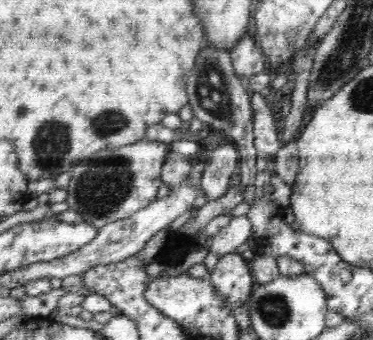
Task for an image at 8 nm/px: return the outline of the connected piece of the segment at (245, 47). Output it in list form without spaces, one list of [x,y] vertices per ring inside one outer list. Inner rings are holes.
[[[247,33],[241,38],[241,41],[237,42],[237,45],[233,46],[229,53],[234,71],[236,71],[240,80],[244,76],[250,78],[252,75],[260,74],[260,72],[266,70],[268,61],[262,53],[262,49],[256,46],[254,38],[252,39],[252,36]]]

